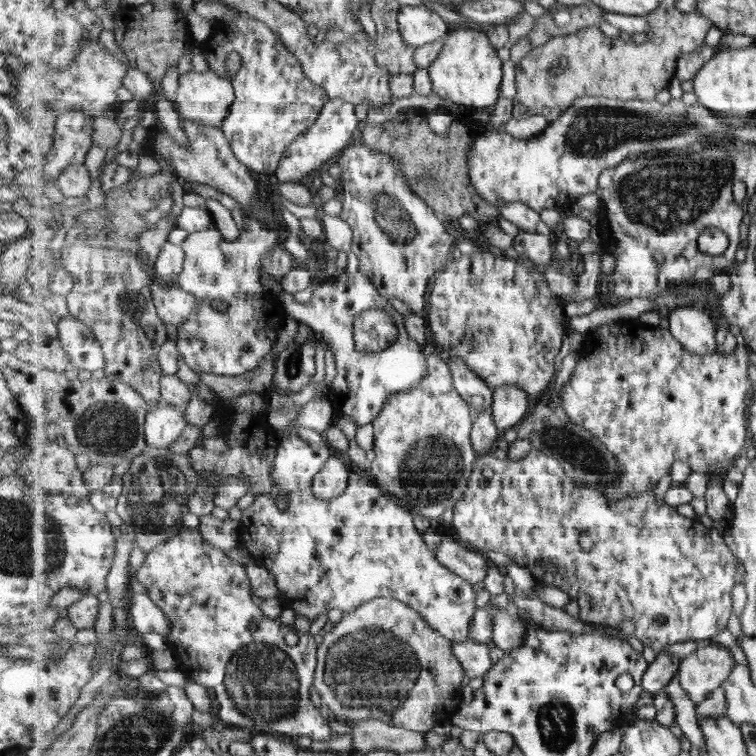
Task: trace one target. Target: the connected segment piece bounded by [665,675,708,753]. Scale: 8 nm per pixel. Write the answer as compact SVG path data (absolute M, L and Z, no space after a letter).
M678 675L672 678L672 681L665 689L677 712L676 724L681 728L689 742L701 750L701 753L708 752L706 736L698 721L696 703L689 699L689 694L687 694L687 691L680 685Z

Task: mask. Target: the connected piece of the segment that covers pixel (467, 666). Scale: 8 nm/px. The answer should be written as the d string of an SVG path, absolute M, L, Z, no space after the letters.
M471 639L453 643L453 654L460 660L464 666L466 676L470 678L483 678L490 670L494 668L490 646L477 643Z

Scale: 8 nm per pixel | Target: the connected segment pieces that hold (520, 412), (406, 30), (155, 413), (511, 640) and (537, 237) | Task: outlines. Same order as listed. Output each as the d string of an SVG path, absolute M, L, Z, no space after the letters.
M518 386L495 388L492 415L499 432L503 434L505 430L519 425L533 404L527 391Z
M424 5L400 7L398 25L403 38L416 49L447 36L452 29L437 12Z
M163 402L150 407L145 425L147 443L155 448L169 448L179 440L187 424L184 411L176 406Z
M505 610L497 612L492 617L493 643L504 652L513 651L523 645L525 641L525 626L519 617L513 618Z
M520 231L515 238L512 252L518 257L529 258L531 262L544 267L553 258L556 237Z

